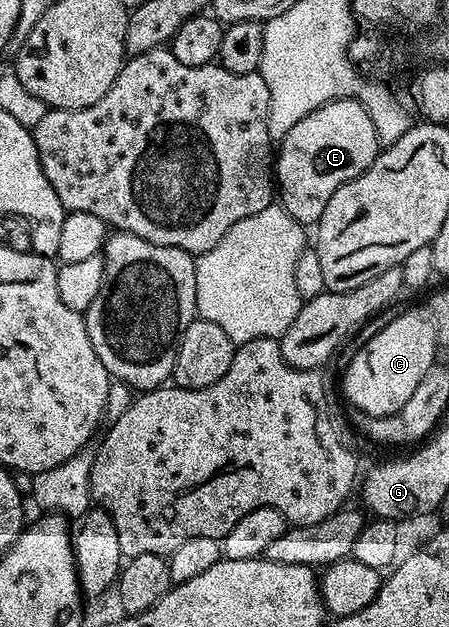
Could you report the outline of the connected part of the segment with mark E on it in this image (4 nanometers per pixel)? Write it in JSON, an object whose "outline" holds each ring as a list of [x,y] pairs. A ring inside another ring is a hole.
{"outline":[[[343,97],[310,111],[306,119],[298,119],[298,123],[290,127],[290,131],[279,142],[274,157],[274,185],[278,190],[278,201],[284,204],[283,212],[305,227],[315,226],[322,211],[326,211],[326,203],[330,203],[330,195],[334,195],[342,183],[350,183],[350,179],[362,175],[362,171],[374,163],[381,148],[374,131],[374,119],[370,119],[366,107],[362,107],[355,97]]]}

